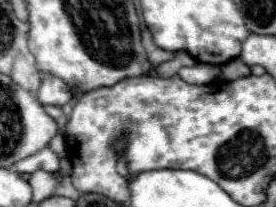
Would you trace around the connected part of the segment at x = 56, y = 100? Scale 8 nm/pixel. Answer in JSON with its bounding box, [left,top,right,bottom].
[36,74,72,106]

